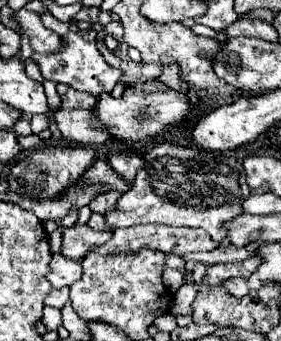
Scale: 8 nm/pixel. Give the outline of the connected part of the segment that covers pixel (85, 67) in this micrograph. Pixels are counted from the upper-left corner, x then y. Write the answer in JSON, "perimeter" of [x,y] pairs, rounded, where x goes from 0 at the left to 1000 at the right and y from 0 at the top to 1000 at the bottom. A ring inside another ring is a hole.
{"perimeter":[[[331,82],[274,94],[246,88],[231,106],[217,106],[217,147],[189,158],[117,158],[110,176],[139,194],[160,235],[181,235],[196,246],[224,240],[238,252],[260,252],[267,264],[324,270],[331,282],[352,282],[359,270],[395,270],[438,217],[423,199],[388,194],[359,164],[359,152],[345,147],[331,123]]]}

